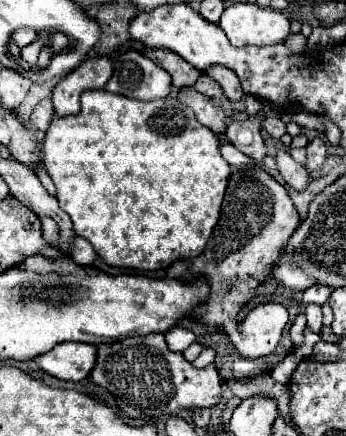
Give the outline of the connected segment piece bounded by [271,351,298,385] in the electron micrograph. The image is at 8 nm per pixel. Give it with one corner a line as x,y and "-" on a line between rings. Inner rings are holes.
293,351
287,354
288,357
284,358
275,366
275,370
271,372
271,376
279,382
279,384
287,385
290,380
293,372
297,368
298,361
293,355

